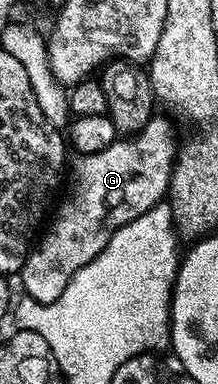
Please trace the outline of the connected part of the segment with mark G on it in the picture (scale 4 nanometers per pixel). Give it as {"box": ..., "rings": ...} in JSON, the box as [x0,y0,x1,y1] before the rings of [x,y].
{"box":[19,115,179,305],"rings":[[[154,115],[141,128],[140,133],[130,136],[128,139],[115,140],[111,143],[111,147],[98,153],[78,156],[76,158],[78,161],[74,165],[72,162],[71,165],[73,190],[70,191],[69,198],[62,203],[57,218],[53,222],[51,222],[52,220],[48,222],[50,225],[49,230],[47,230],[48,225],[44,230],[45,238],[43,238],[43,233],[39,247],[30,252],[25,266],[21,268],[19,280],[21,280],[22,287],[29,292],[26,294],[40,305],[50,305],[55,299],[59,299],[59,295],[63,295],[70,279],[84,265],[91,263],[91,259],[95,259],[95,255],[99,255],[99,251],[103,251],[103,247],[107,247],[111,235],[115,235],[115,231],[119,231],[119,227],[131,223],[131,219],[139,219],[139,215],[143,215],[151,207],[162,204],[163,198],[169,191],[173,162],[176,161],[178,152],[179,140],[177,141],[176,135],[173,134],[172,123],[161,115]]]}

